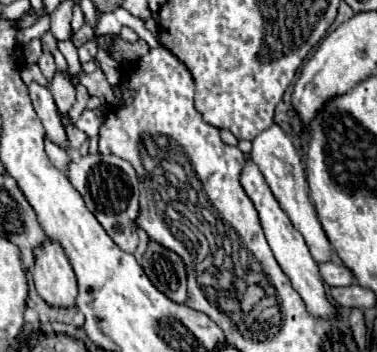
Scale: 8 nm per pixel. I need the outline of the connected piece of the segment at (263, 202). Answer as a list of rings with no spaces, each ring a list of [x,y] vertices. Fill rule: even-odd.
[[[247,160],[241,172],[241,186],[245,190],[245,194],[251,198],[251,202],[255,204],[255,210],[259,212],[259,220],[263,226],[263,232],[267,236],[267,242],[275,254],[275,260],[279,262],[281,270],[285,272],[285,276],[291,280],[293,288],[299,292],[299,296],[305,300],[307,308],[311,314],[319,316],[319,318],[333,318],[337,316],[337,310],[329,304],[329,300],[325,298],[325,286],[323,286],[323,278],[319,274],[319,266],[317,262],[311,258],[311,252],[307,250],[305,238],[303,234],[299,234],[299,230],[295,230],[291,226],[291,220],[287,218],[287,214],[283,214],[279,202],[275,200],[275,196],[271,194],[271,188],[267,186],[261,170],[255,166],[255,162]]]

